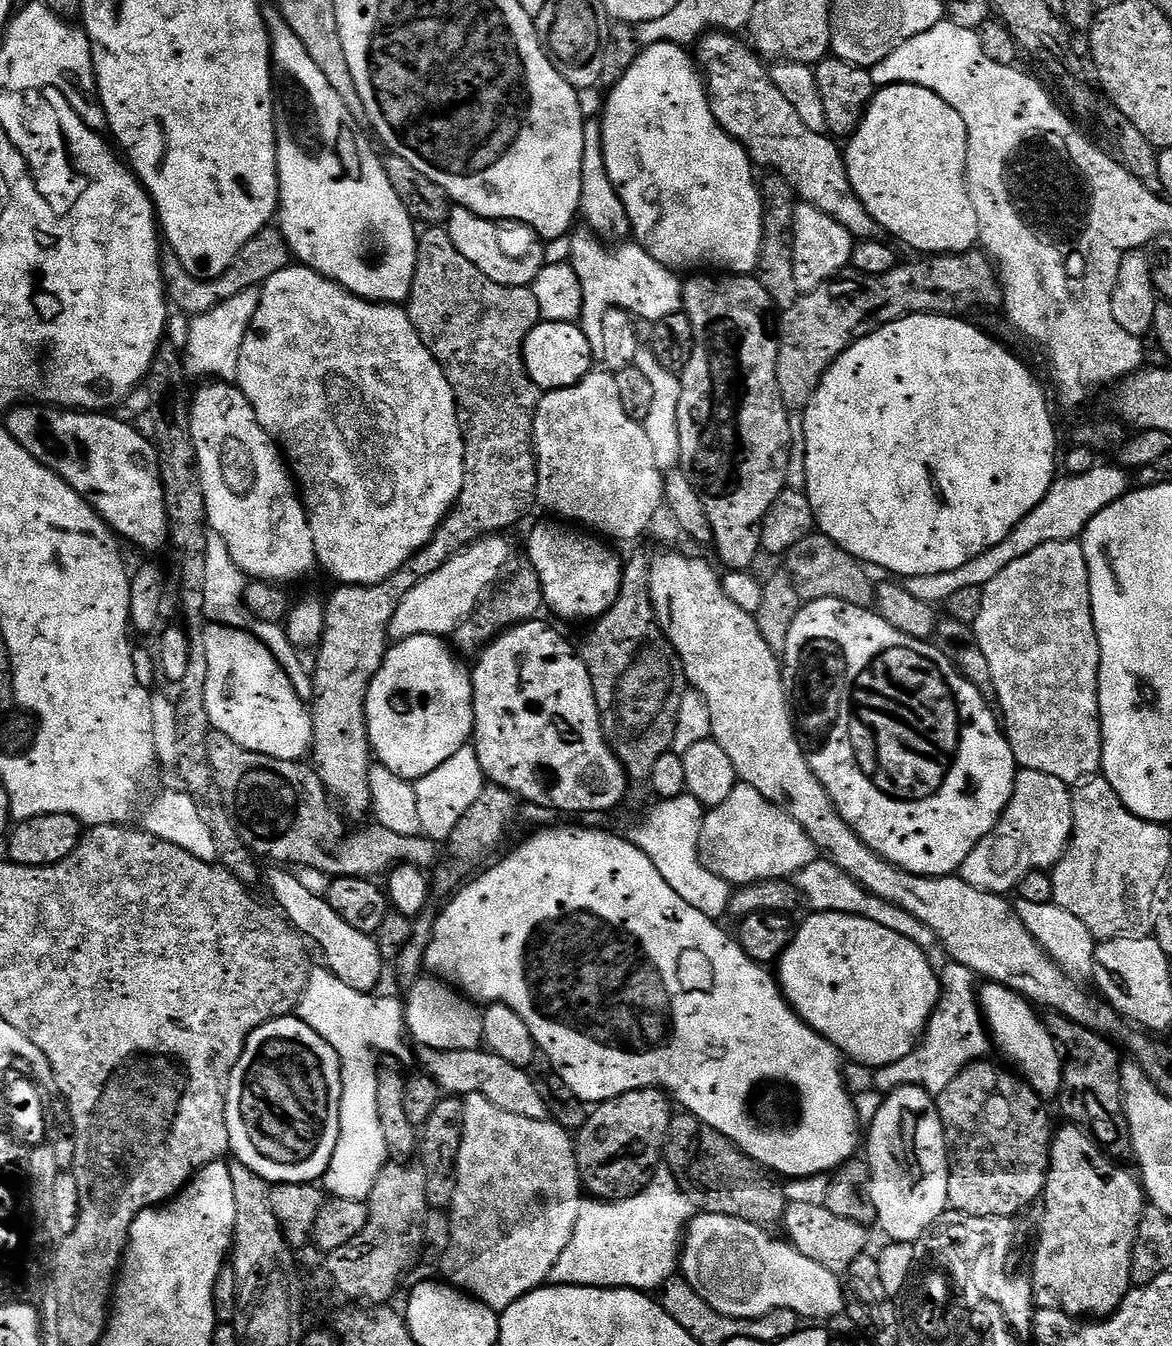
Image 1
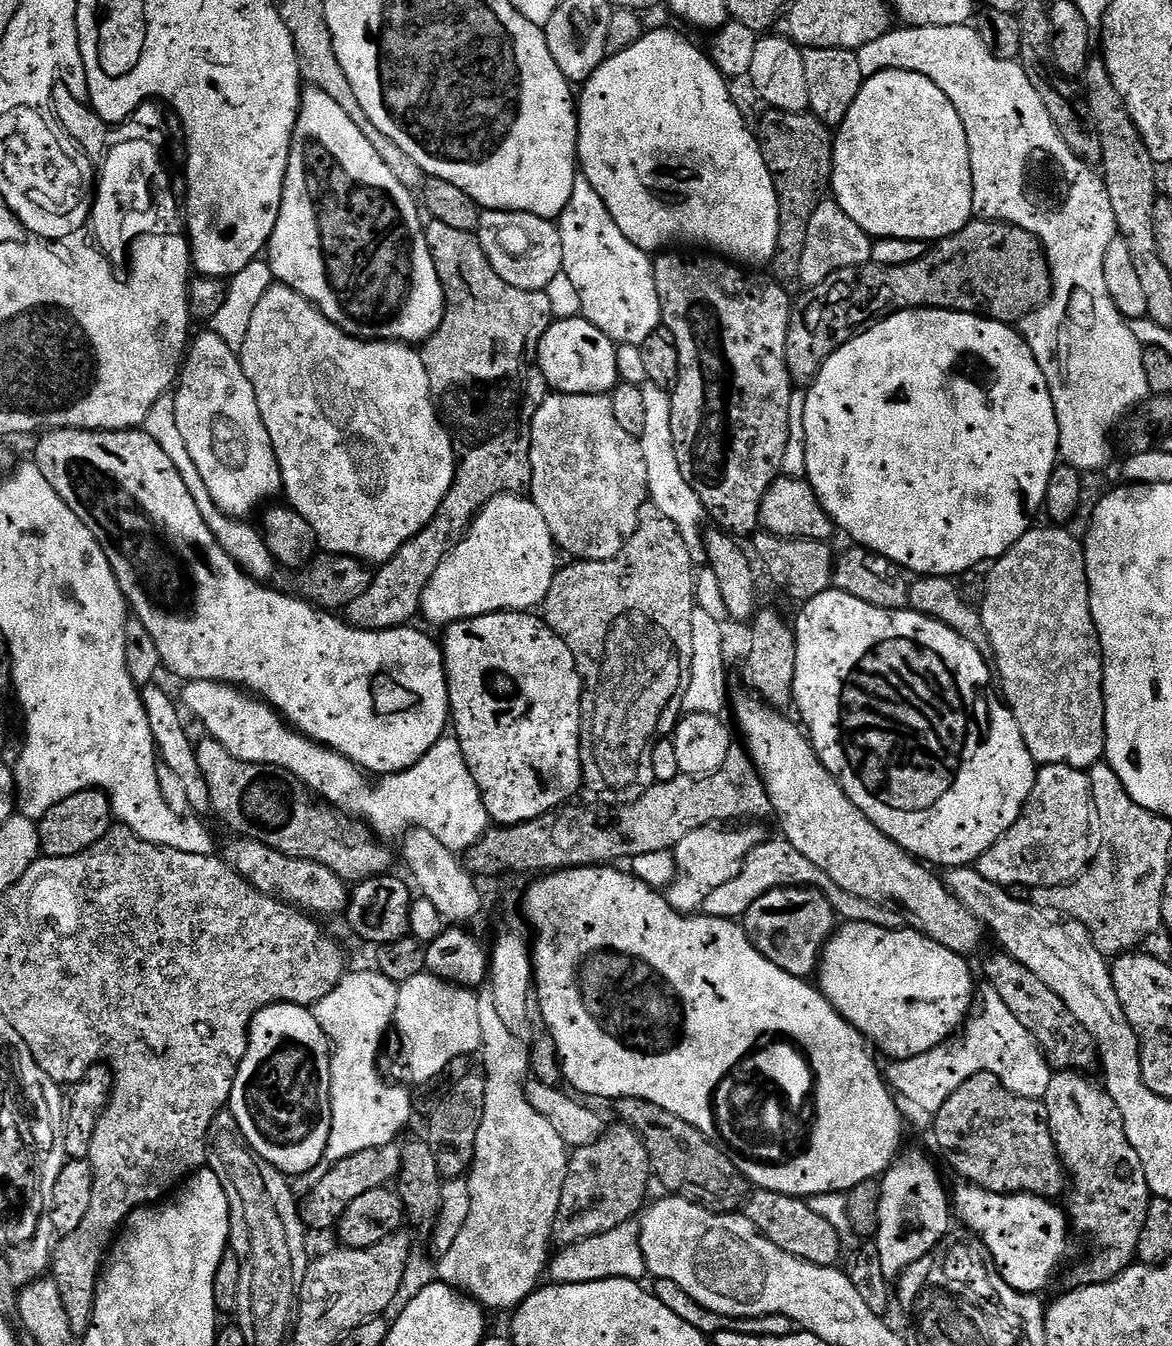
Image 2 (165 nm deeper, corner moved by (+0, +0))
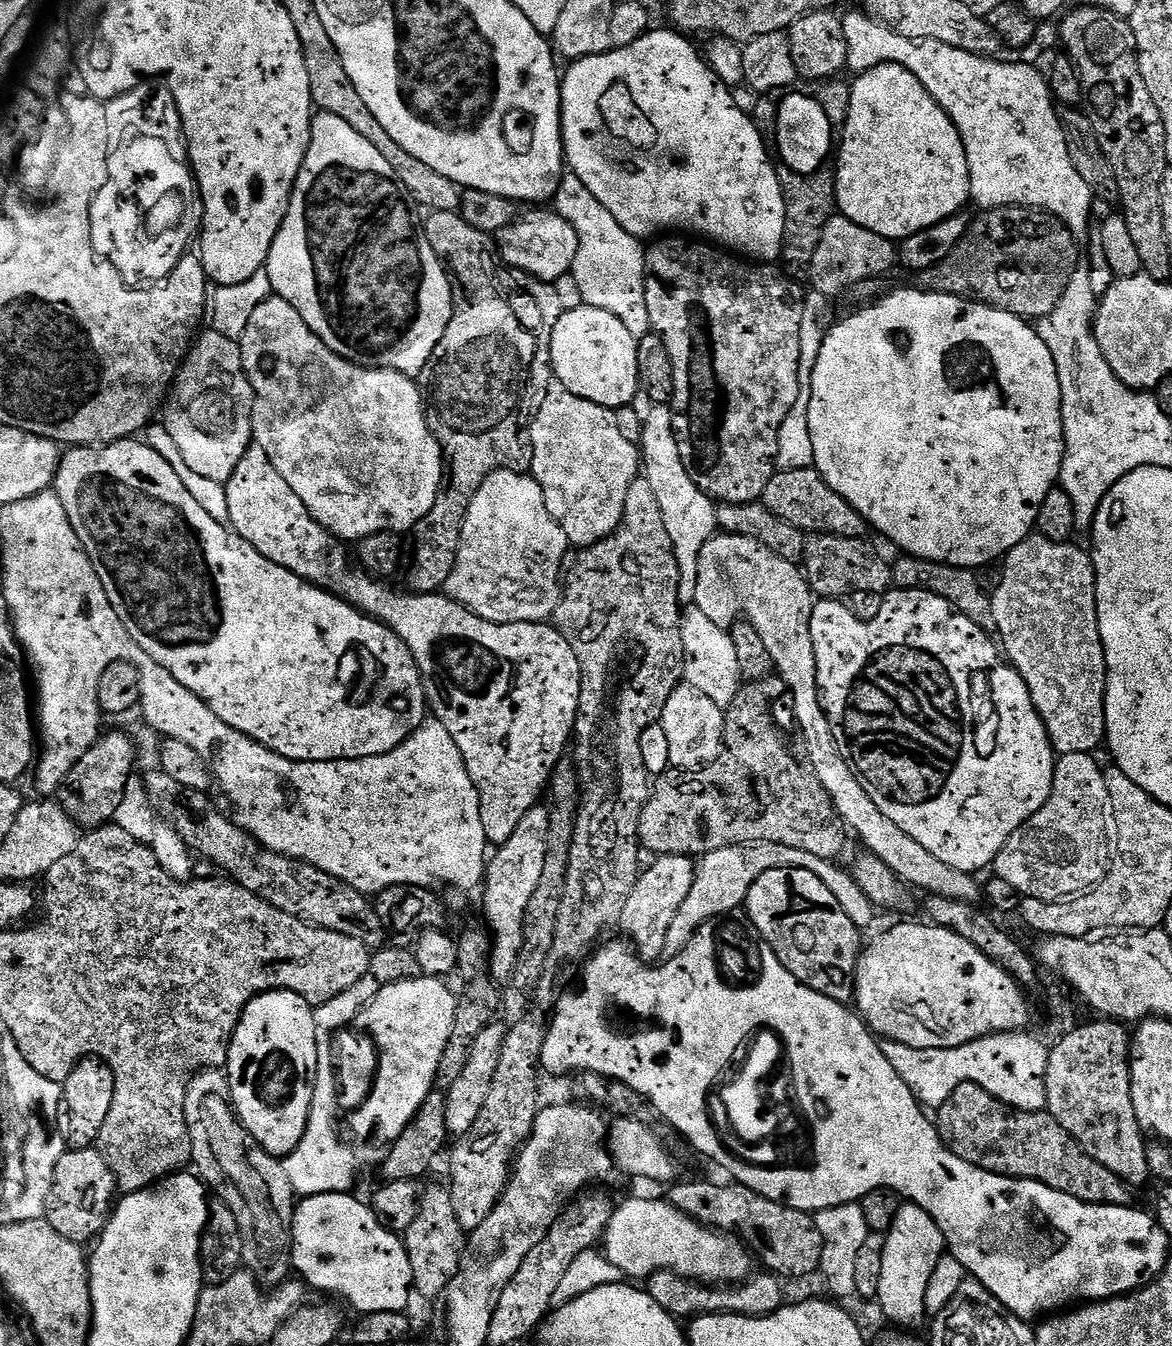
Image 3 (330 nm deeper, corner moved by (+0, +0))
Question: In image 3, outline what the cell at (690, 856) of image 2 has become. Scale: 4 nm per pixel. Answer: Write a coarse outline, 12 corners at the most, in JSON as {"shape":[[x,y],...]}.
{"shape":[[656,856],[622,921],[637,953],[664,956],[694,886],[691,856]]}

